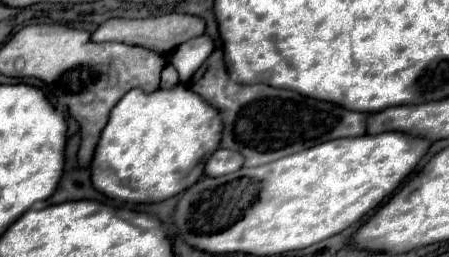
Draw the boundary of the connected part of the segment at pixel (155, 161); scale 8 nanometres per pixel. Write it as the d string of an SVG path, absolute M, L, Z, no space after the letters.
M185 83L177 89L157 89L145 93L143 89L131 89L119 103L113 107L109 123L105 125L101 139L95 149L91 181L97 191L115 201L125 203L157 203L169 197L179 195L197 183L203 177L203 167L209 157L219 149L221 143L221 113L213 109L207 101L201 101Z

